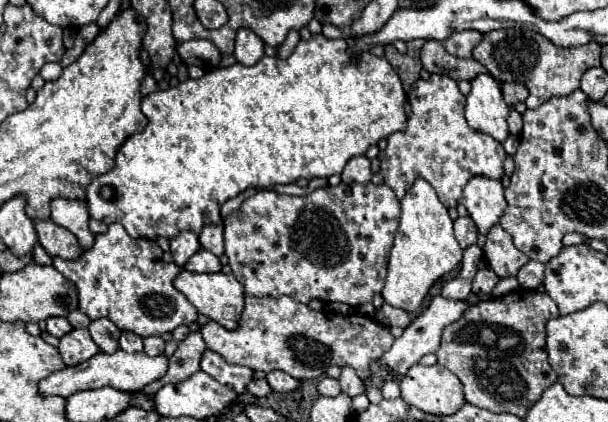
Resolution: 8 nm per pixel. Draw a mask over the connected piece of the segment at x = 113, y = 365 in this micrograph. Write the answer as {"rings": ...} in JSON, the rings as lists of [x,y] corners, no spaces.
{"rings":[[[118,349],[112,355],[96,353],[92,359],[84,361],[76,367],[66,367],[62,371],[56,371],[50,377],[42,379],[38,383],[38,389],[42,395],[60,395],[60,397],[70,397],[76,391],[100,389],[106,385],[110,385],[114,389],[122,389],[122,391],[138,391],[138,389],[146,387],[148,383],[164,377],[166,371],[168,371],[168,357],[166,355],[148,357],[146,353],[124,353],[122,349]]]}

